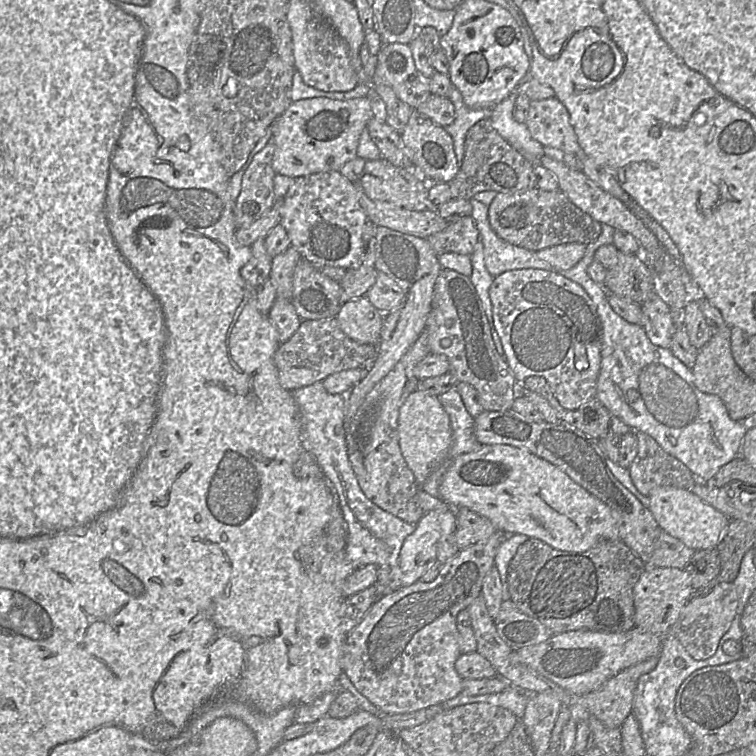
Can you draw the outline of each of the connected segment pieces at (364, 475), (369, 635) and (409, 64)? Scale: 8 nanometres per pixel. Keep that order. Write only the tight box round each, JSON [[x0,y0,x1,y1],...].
[[344,329,429,524],[342,531,506,714],[372,44,431,109]]

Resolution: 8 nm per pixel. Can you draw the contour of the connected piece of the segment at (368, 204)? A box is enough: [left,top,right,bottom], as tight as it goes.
[356,158,448,239]

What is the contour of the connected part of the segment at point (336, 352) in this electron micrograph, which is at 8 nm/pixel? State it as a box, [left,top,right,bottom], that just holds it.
[274,317,375,392]

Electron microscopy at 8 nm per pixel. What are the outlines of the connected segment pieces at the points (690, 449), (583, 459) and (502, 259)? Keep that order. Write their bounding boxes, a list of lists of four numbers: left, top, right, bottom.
[[557,224,746,483],[474,411,661,566],[471,199,553,277]]

